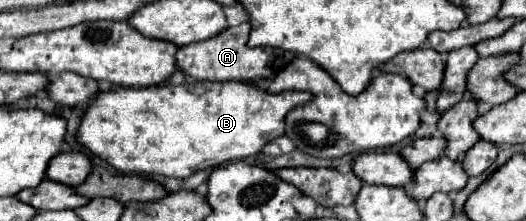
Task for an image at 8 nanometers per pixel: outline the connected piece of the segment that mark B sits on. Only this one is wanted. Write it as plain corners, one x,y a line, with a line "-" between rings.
199,81
193,85
151,86
151,88
125,88
115,86
113,90
99,92
89,108
81,116
77,128
77,142
85,146
93,156
105,160
115,170
123,174
147,174
147,176
171,176
187,178
199,170
221,166
229,160
239,160
259,154
259,150
283,136
285,132
285,114
291,112
297,104
303,104
311,98
309,92
279,92
269,94
257,90
245,82

